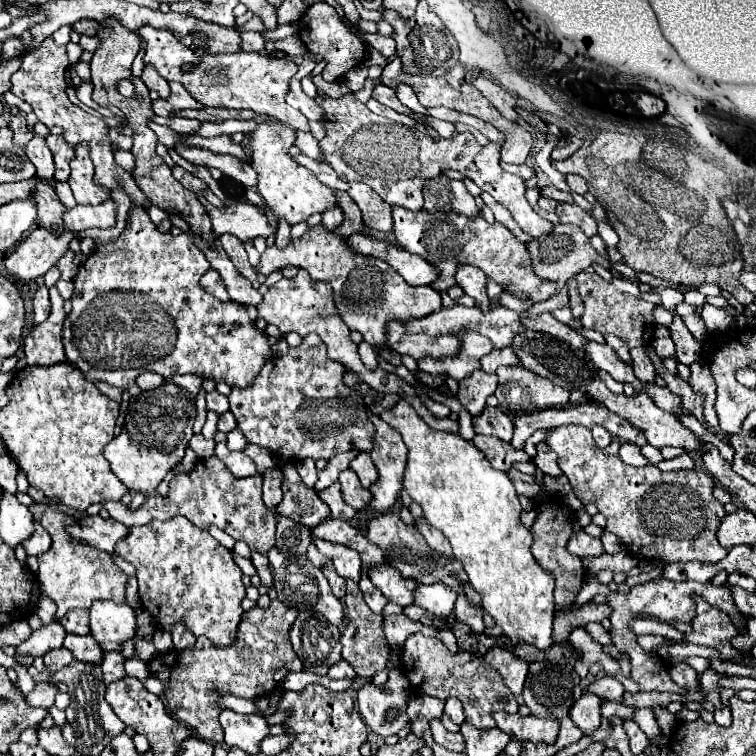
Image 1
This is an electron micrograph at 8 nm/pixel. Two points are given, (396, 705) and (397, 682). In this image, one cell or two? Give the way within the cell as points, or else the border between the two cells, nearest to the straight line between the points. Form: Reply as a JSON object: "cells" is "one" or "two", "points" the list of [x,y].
{"cells":"one","points":[[398,694]]}

